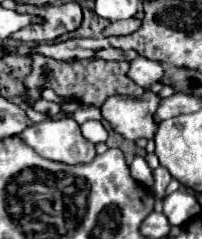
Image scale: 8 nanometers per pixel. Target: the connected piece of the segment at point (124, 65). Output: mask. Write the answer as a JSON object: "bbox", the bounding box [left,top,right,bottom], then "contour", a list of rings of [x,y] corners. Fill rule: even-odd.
{"bbox":[32,53,146,107],"contour":[[[32,53],[32,89],[42,83],[42,67],[50,67],[52,75],[48,77],[48,85],[60,97],[76,99],[82,105],[102,107],[102,103],[112,95],[130,95],[140,97],[146,89],[136,85],[126,73],[130,69],[130,61],[104,61],[104,59],[76,59],[76,61],[54,61],[52,57],[44,57],[40,53]]]}

